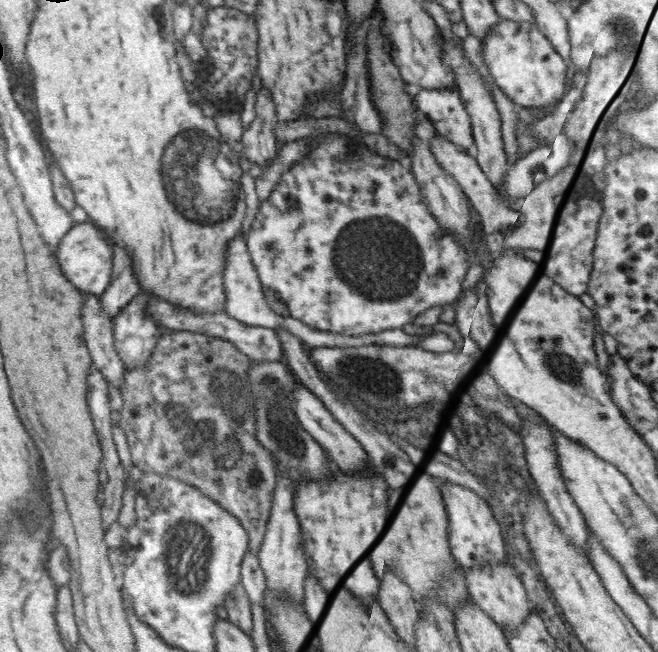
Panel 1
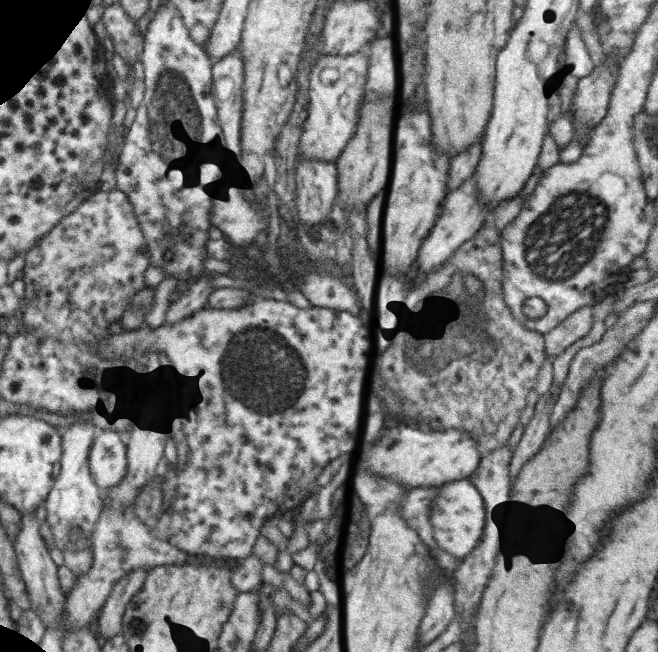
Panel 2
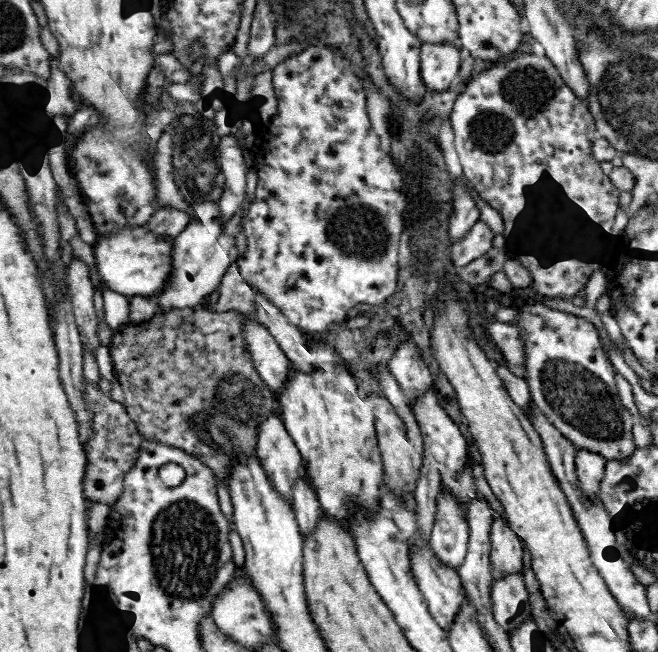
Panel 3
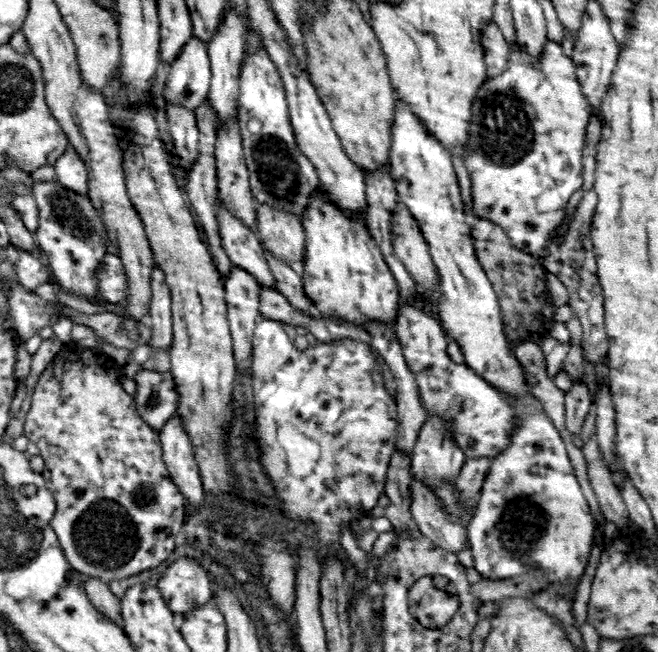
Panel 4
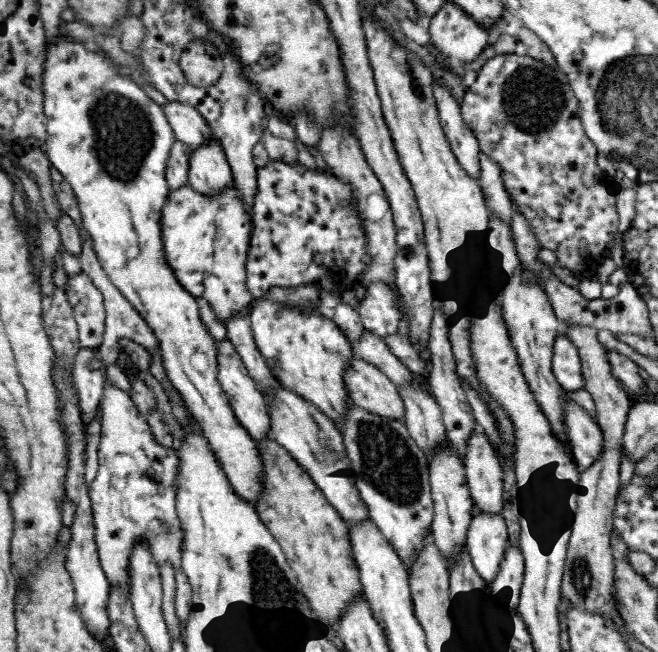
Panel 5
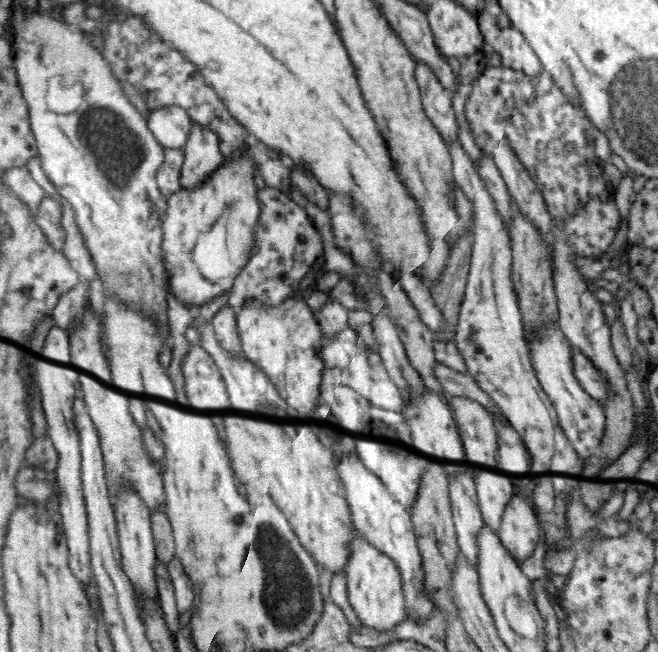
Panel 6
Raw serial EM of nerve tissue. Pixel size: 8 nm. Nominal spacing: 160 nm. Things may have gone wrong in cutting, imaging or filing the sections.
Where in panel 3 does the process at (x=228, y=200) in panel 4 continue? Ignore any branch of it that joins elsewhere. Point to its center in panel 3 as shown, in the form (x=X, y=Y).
(x=448, y=540)

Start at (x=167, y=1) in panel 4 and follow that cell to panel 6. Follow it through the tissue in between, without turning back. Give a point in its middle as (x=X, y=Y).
(x=519, y=533)

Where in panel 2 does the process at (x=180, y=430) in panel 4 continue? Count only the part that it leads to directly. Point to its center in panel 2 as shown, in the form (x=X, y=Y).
(x=195, y=298)

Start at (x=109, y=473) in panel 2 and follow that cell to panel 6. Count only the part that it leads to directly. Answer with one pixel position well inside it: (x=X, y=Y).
(x=455, y=32)

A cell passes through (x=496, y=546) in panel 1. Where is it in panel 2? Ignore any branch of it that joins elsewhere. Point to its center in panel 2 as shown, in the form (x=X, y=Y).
(x=331, y=123)

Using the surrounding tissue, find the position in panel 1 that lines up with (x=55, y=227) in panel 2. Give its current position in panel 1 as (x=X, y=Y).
(x=608, y=234)

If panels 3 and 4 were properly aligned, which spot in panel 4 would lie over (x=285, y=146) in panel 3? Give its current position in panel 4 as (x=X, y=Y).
(x=351, y=499)

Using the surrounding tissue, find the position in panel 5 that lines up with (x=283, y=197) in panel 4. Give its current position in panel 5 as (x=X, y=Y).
(x=385, y=451)

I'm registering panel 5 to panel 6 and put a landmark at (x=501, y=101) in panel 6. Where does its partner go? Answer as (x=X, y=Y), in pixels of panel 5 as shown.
(x=508, y=85)

